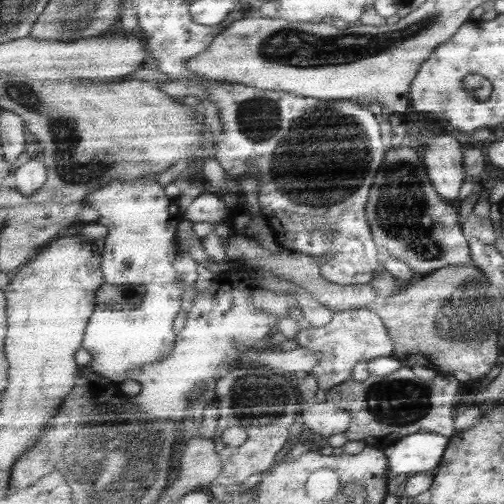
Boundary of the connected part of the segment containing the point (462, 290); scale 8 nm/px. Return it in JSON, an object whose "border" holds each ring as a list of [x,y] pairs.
{"border":[[[475,264],[465,266],[449,266],[437,272],[431,272],[423,280],[407,286],[403,294],[377,298],[373,312],[385,320],[391,338],[395,340],[395,358],[399,358],[405,366],[425,366],[431,368],[439,376],[453,376],[455,372],[467,372],[471,378],[485,378],[485,374],[495,370],[495,362],[499,360],[499,310],[495,298],[491,296],[489,288],[483,288],[489,282],[487,274],[479,270]]]}

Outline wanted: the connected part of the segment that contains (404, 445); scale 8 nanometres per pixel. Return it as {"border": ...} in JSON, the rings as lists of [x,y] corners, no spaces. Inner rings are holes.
{"border":[[[417,432],[405,436],[395,446],[387,448],[387,460],[391,464],[391,474],[417,476],[429,470],[437,470],[443,464],[451,438],[433,432]]]}

